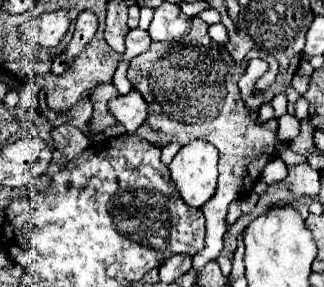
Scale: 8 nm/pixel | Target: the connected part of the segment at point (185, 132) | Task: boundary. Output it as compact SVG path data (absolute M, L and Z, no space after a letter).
M196 17L192 31L186 39L154 43L146 53L130 61L128 81L138 93L142 93L150 109L146 123L138 127L136 135L158 147L164 147L170 141L186 145L190 143L190 137L204 139L212 143L220 153L218 189L202 207L206 235L202 253L196 253L192 257L192 267L196 271L200 271L208 261L212 261L224 247L222 237L227 230L228 205L240 197L240 191L252 191L254 183L260 179L264 165L276 159L276 149L288 147L288 143L276 139L276 119L258 125L256 115L252 115L240 99L240 73L244 73L248 61L258 55L258 51L250 51L242 59L242 63L236 63L224 49L224 45L210 39L208 25Z

